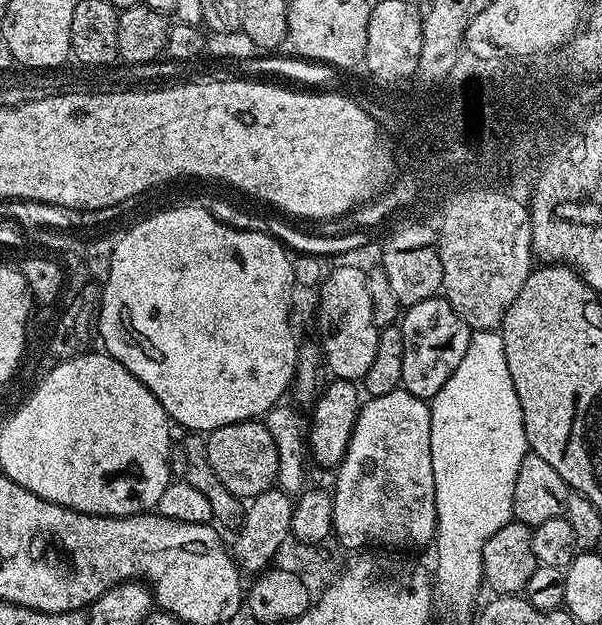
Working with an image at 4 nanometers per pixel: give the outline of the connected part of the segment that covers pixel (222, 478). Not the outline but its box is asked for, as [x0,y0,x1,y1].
[205,421,279,500]

